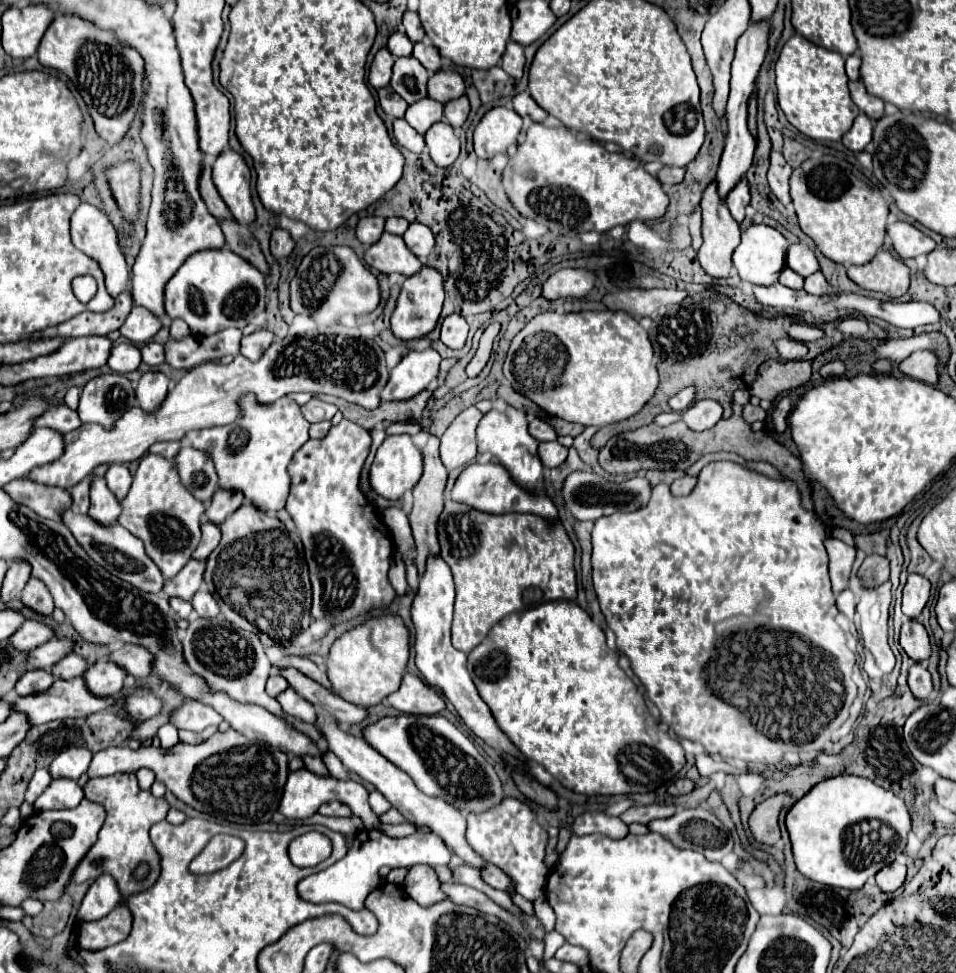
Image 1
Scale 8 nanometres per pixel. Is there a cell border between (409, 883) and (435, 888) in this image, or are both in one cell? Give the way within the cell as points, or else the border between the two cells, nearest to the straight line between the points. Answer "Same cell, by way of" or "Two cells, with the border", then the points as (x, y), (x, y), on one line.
Same cell, by way of (409, 884)

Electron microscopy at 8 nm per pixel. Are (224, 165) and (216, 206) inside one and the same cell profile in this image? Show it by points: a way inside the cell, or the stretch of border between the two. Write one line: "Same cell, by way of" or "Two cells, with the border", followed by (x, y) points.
Two cells, with the border (211, 163), (213, 183), (219, 195), (223, 198), (225, 205), (229, 208), (233, 220)

